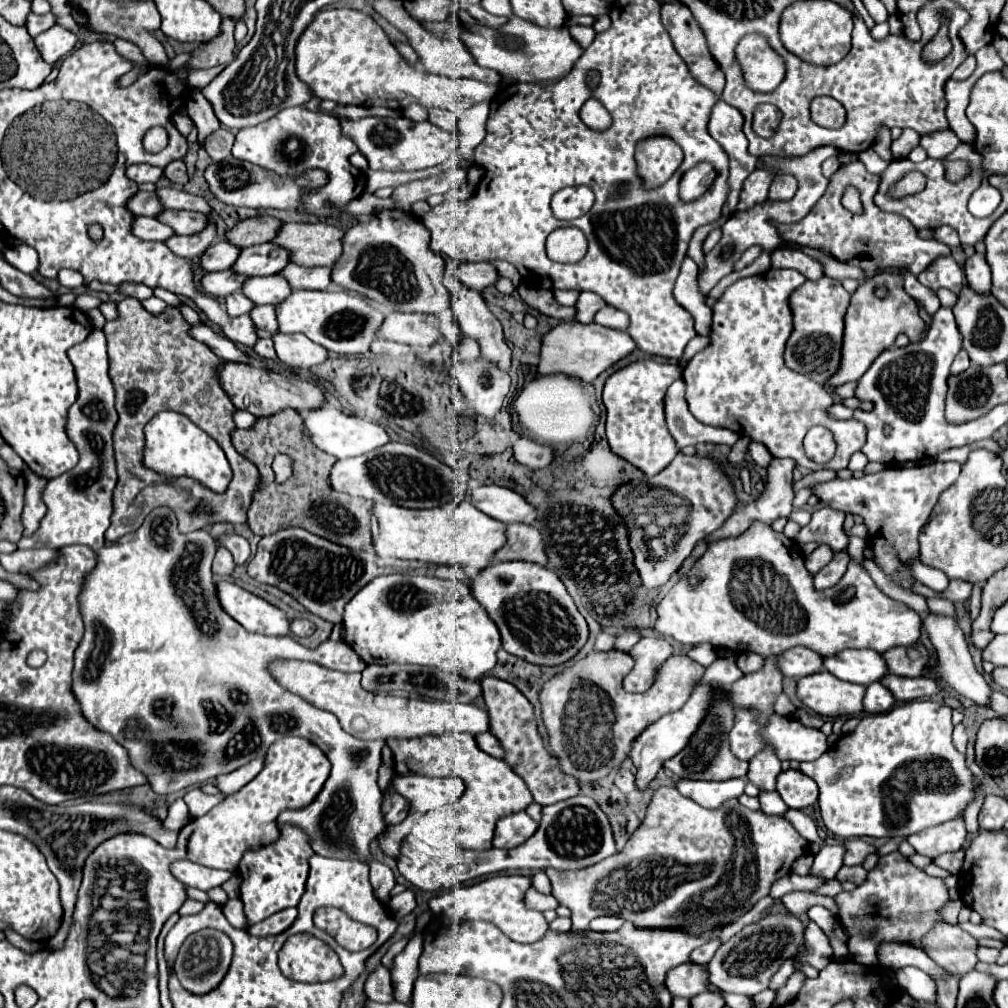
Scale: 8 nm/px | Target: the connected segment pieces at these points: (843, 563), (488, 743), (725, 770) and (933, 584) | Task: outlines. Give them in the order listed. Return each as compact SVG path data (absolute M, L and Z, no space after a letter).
M836 551L832 561L814 577L814 587L816 589L834 587L834 583L838 583L844 577L844 573L848 569L848 561L850 561L850 557L846 551Z
M482 733L482 737L476 737L476 741L478 741L478 747L484 749L484 753L498 757L498 759L504 757L504 747L500 745L500 741L492 733Z
M718 705L718 709L714 709L714 713L710 713L710 717L706 717L706 721L702 723L702 729L698 729L698 733L690 739L688 747L682 749L682 753L678 753L678 757L672 757L670 761L666 761L666 767L672 773L676 773L680 779L726 781L726 779L734 779L734 777L746 777L748 763L738 761L730 753L730 747L728 747L728 733L730 733L732 721L734 721L732 705Z
M916 559L910 565L912 565L912 571L914 571L914 577L918 577L918 581L928 585L930 589L940 593L940 591L944 591L948 587L948 577L942 571L932 569L928 565L922 565L922 561L916 561Z

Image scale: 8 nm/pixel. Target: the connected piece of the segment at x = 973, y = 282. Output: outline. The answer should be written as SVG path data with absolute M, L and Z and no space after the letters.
M974 253L972 257L966 259L964 265L964 273L966 273L966 281L972 289L976 289L978 293L988 293L990 291L990 265L986 263L986 257L982 253Z

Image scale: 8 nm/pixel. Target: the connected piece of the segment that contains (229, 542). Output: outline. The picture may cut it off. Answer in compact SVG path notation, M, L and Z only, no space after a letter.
M224 535L218 539L218 545L224 545L232 557L234 557L234 563L244 563L248 557L250 557L250 545L244 537L240 535Z

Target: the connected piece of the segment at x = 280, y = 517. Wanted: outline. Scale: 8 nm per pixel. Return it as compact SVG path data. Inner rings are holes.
M284 409L274 417L258 419L252 429L236 429L232 433L232 441L238 453L250 459L262 475L262 489L254 495L252 507L248 511L248 525L254 535L264 537L276 533L278 529L300 527L336 545L344 545L348 549L372 551L374 503L332 489L332 485L328 483L328 475L332 465L336 463L336 457L324 453L310 441L300 413L296 413L294 409L290 411ZM278 453L286 453L294 459L294 475L284 483L274 481L274 471L270 467L274 455Z

